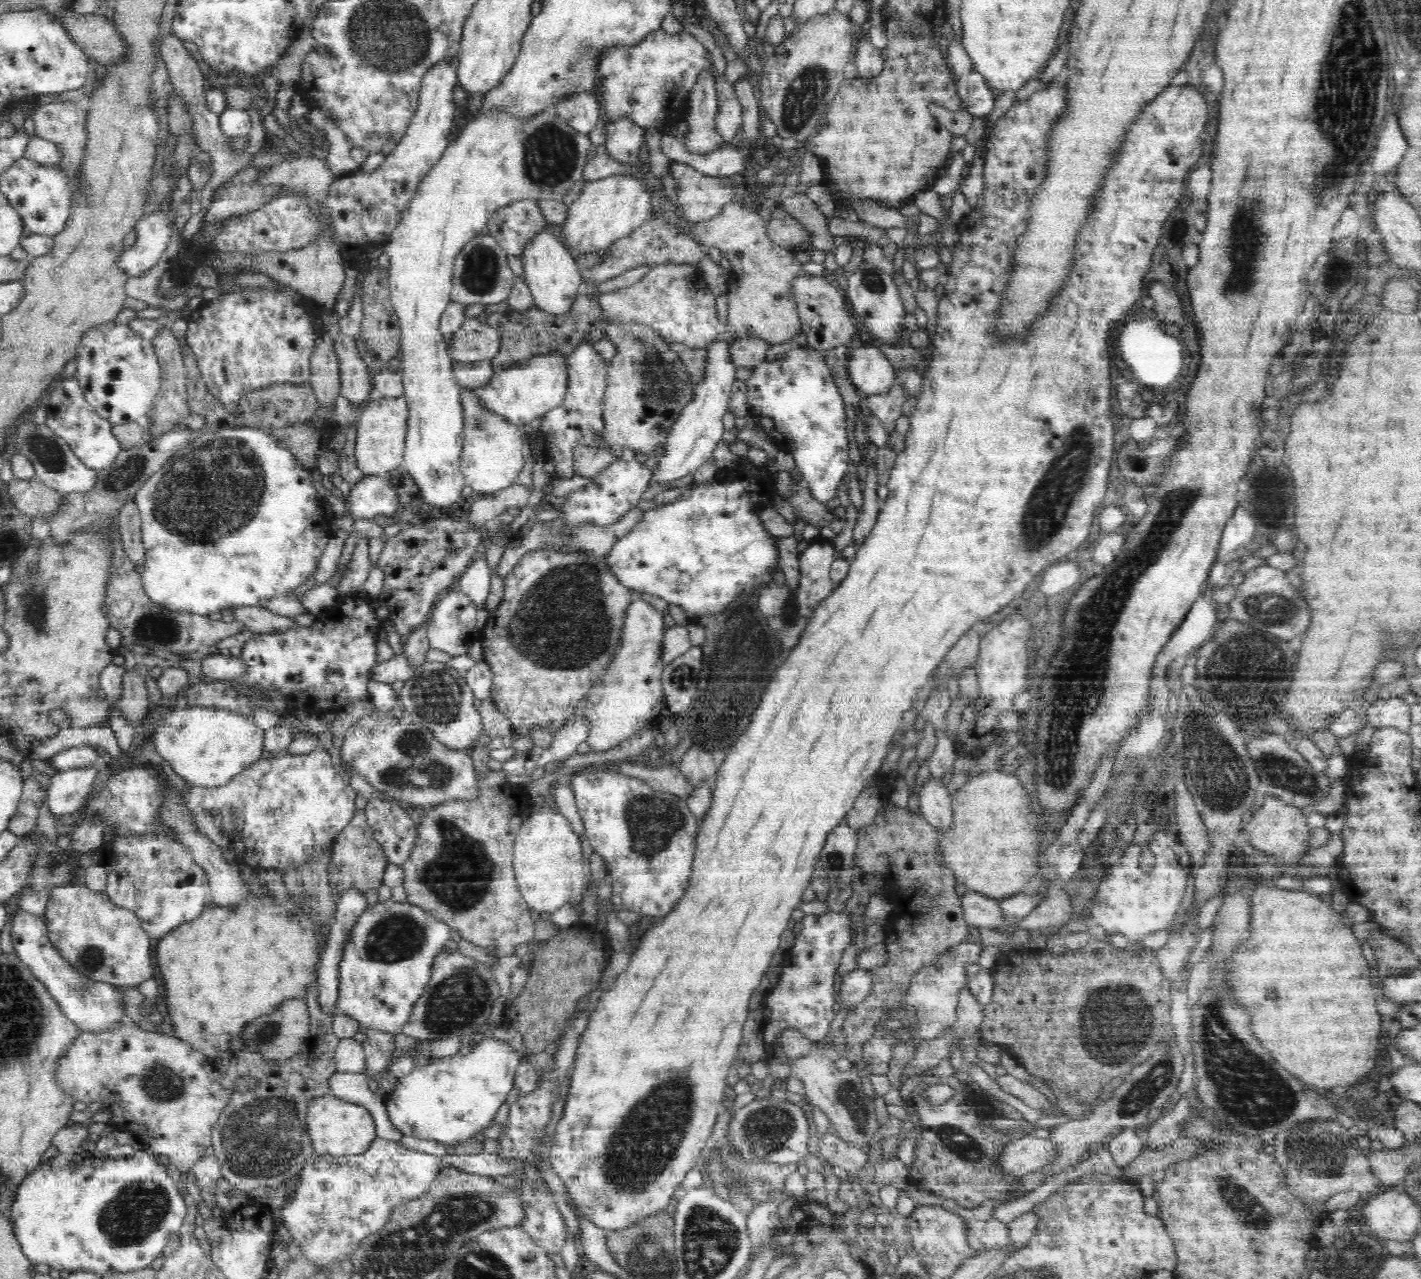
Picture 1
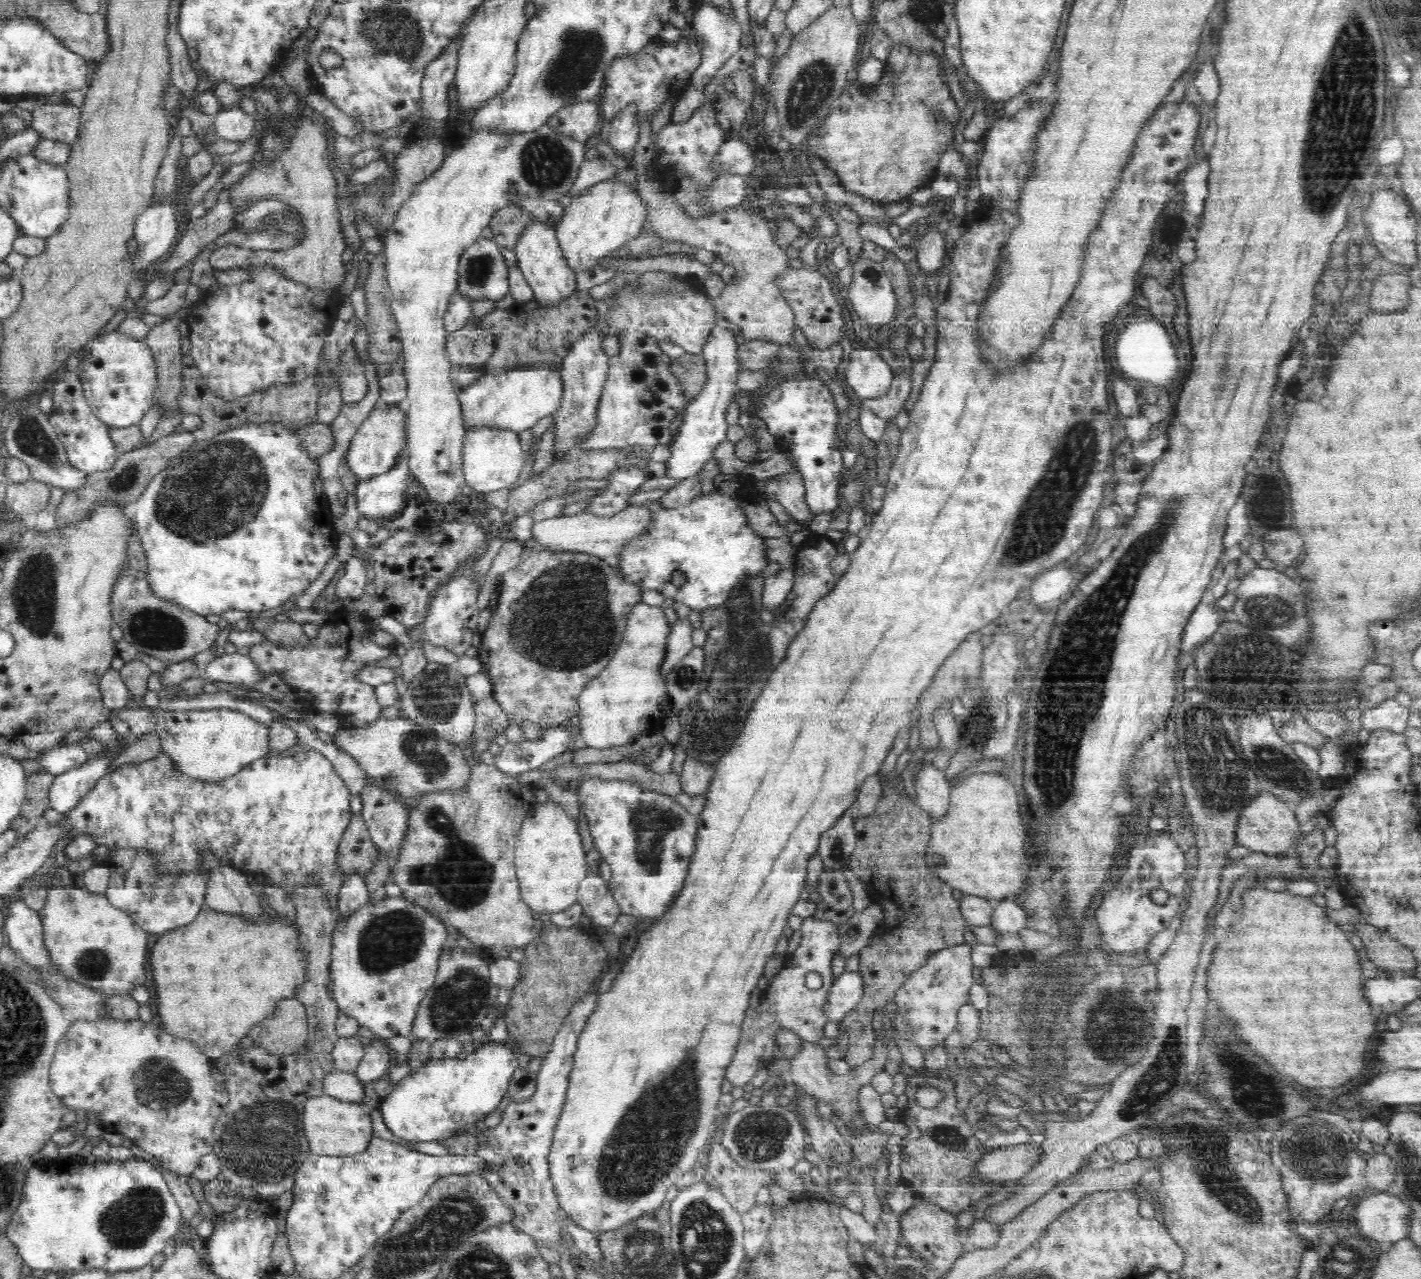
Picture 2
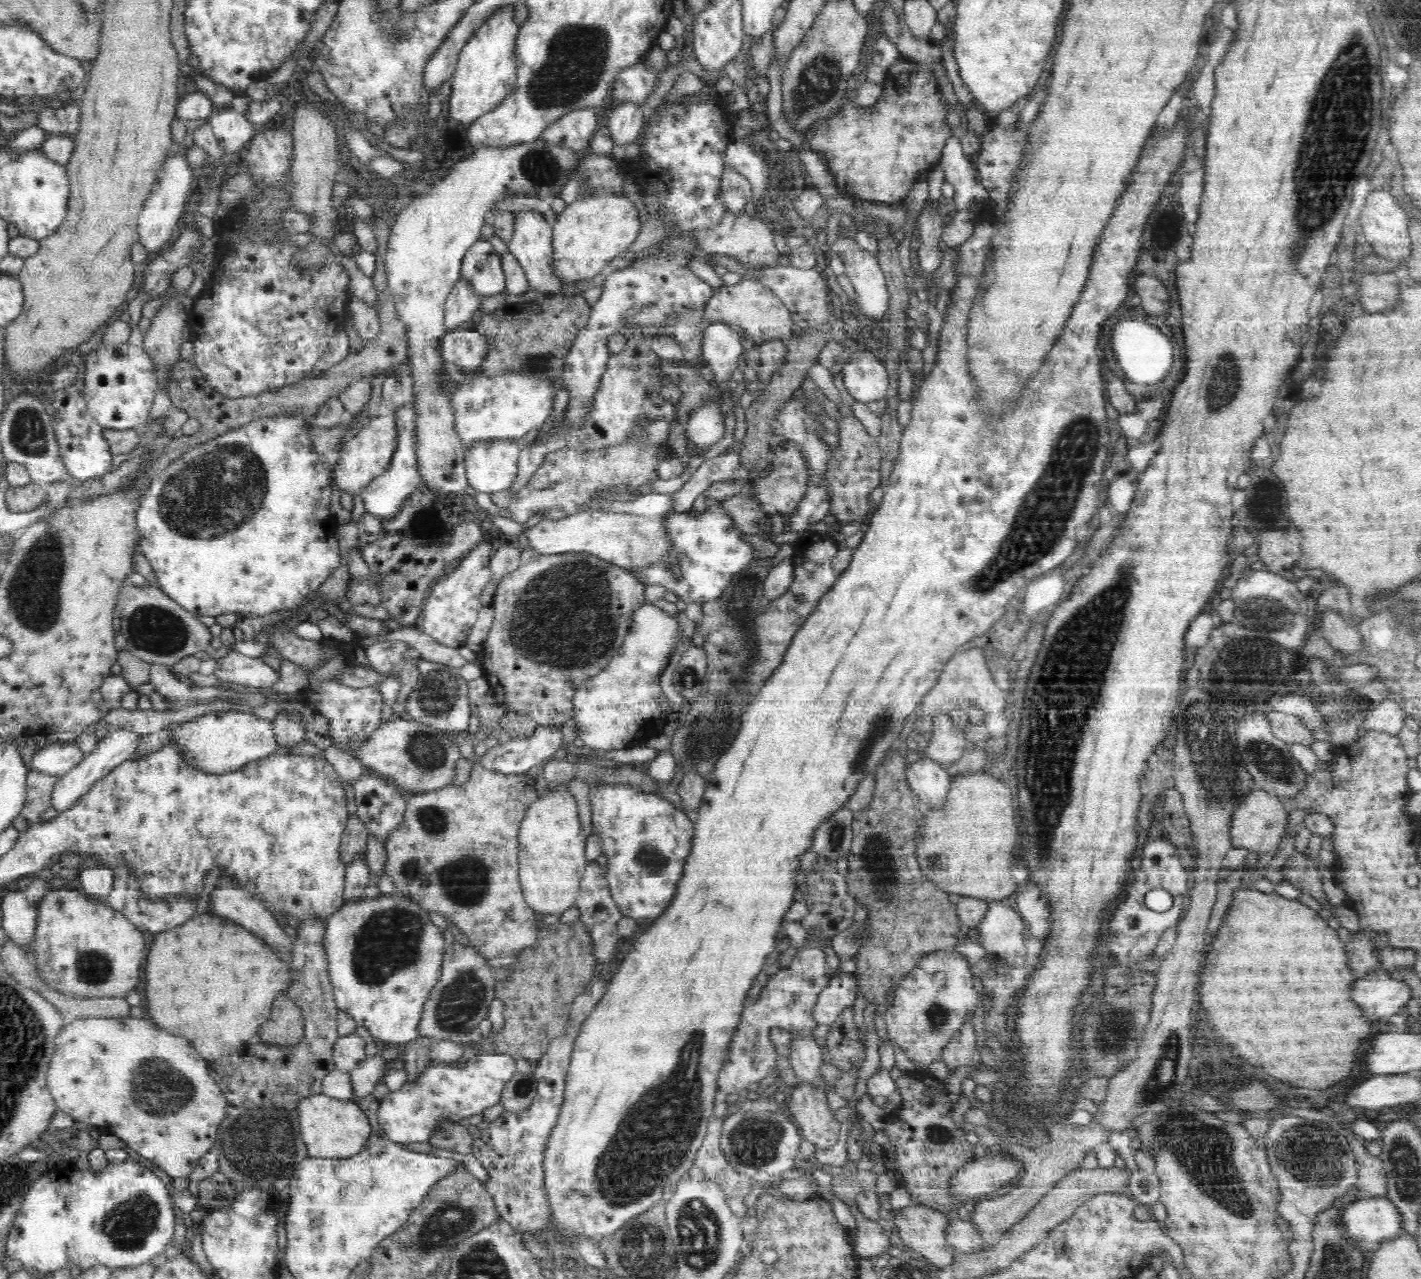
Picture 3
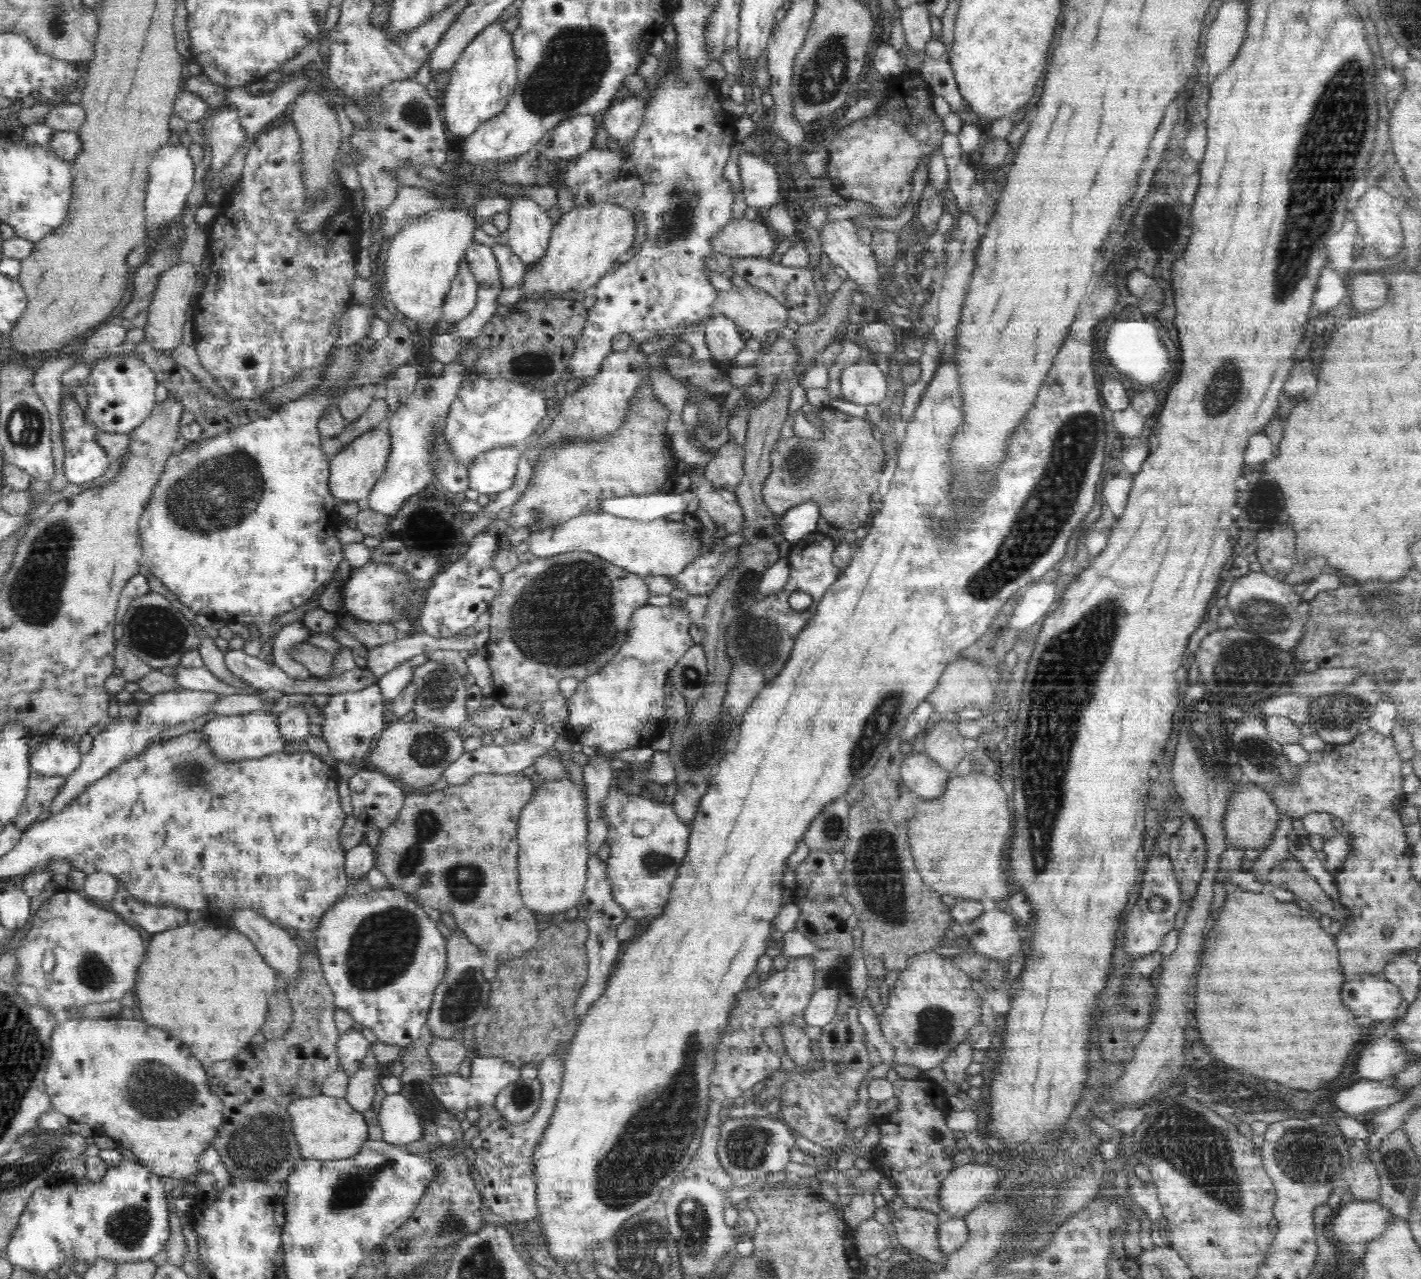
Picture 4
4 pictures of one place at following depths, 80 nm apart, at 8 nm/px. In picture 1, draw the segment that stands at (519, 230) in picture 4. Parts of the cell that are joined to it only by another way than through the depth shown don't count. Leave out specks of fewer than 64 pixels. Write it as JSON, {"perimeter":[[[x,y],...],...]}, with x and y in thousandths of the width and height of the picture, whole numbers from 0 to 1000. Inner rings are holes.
{"perimeter":[[[386,179],[381,180],[368,194],[367,204],[370,221],[373,224],[376,238],[384,245],[395,246],[402,242],[403,235],[407,230],[410,220],[410,213],[407,211],[405,203],[397,191]]]}

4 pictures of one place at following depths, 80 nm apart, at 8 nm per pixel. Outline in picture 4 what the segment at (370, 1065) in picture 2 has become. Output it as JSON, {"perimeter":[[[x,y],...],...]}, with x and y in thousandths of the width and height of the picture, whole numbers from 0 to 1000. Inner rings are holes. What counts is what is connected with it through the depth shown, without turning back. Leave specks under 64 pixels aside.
{"perimeter":[[[255,836],[246,840],[243,862],[252,870],[260,868],[263,860],[263,849],[267,846],[267,841],[265,836]]]}

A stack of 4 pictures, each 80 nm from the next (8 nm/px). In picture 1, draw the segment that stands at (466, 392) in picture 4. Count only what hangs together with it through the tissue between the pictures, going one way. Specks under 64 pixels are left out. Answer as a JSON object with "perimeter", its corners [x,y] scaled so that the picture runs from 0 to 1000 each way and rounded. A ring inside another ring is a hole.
{"perimeter":[[[385,278],[374,280],[364,287],[348,292],[343,300],[334,304],[334,307],[342,321],[352,324],[357,331],[368,335],[394,317],[400,305],[400,300],[400,278]]]}

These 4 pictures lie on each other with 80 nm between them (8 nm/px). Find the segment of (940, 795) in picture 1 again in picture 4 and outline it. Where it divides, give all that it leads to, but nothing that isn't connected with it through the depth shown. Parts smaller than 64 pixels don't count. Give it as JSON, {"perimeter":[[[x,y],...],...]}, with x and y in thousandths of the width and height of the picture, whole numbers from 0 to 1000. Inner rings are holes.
{"perimeter":[[[641,589],[636,591],[633,604],[642,619],[649,625],[660,624],[671,606],[662,600],[652,589]]]}

